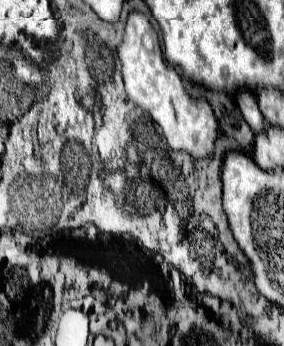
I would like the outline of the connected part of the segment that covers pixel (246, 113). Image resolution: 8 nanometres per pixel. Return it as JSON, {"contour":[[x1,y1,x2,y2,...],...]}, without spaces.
{"contour":[[239,90,239,92,235,94,235,102,237,102,237,106,239,106,239,110,241,110,245,122,253,128,253,132,261,132,261,130,267,128,267,122,265,122,265,118,263,118,261,112,259,112,259,106,257,106,257,102,255,102,253,92,249,92,249,90]]}

